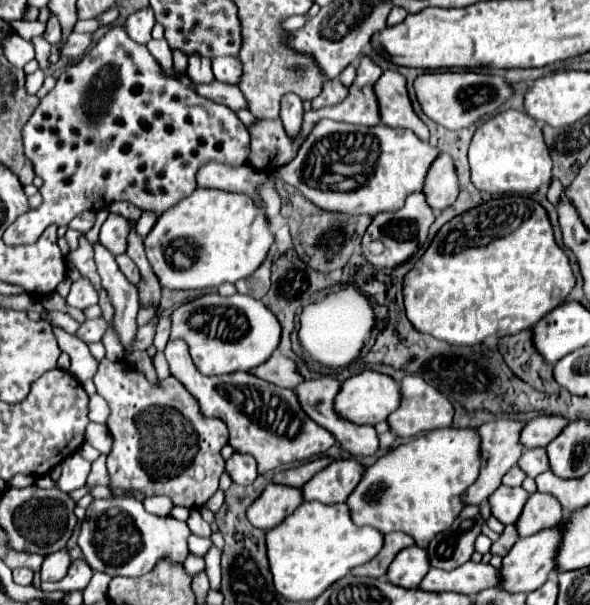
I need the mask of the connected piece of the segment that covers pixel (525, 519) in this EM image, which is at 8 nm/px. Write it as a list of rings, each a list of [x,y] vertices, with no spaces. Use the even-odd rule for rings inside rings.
[[[533,493],[519,517],[517,529],[521,537],[529,537],[545,527],[553,527],[563,519],[563,507],[549,493]]]

